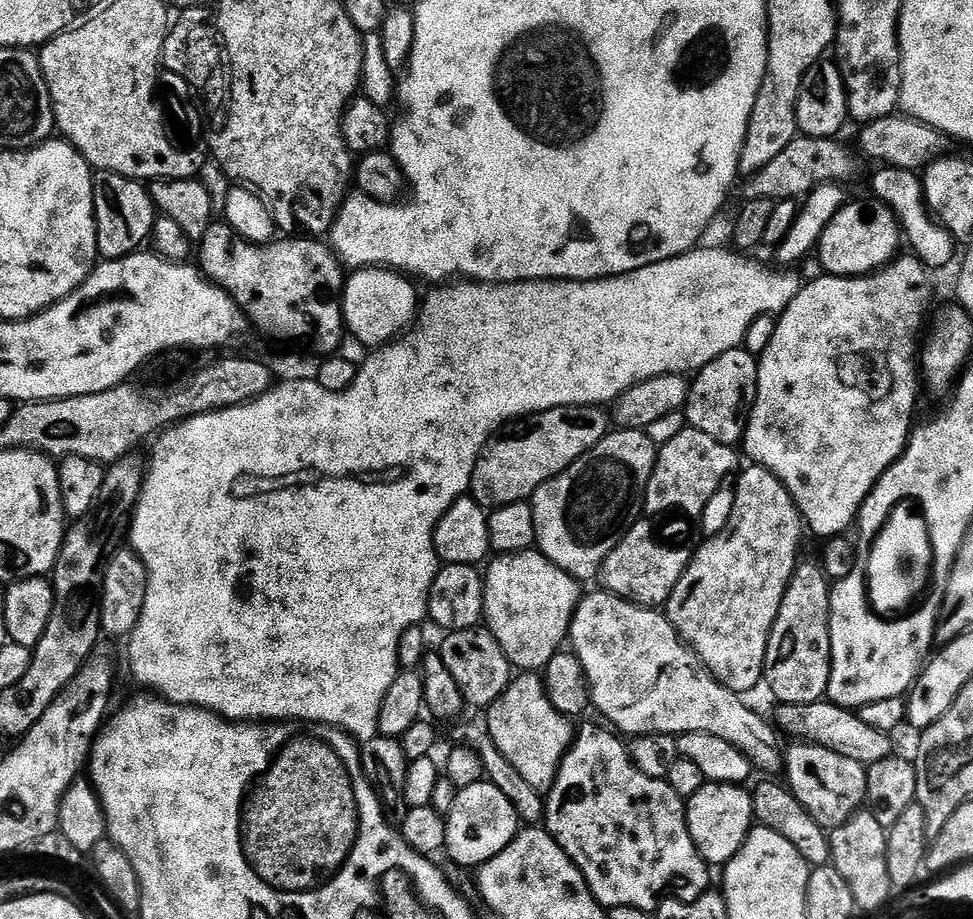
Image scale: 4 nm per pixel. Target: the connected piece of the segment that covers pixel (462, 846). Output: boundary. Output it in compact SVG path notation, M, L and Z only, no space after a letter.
M481 782L474 786L466 786L456 793L454 806L446 814L446 856L464 868L479 869L490 858L494 858L521 831L520 815L510 806L510 798L502 794L490 782Z

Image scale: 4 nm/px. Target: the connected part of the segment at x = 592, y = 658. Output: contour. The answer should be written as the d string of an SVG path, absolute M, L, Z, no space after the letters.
M599 590L593 596L585 595L580 601L580 605L576 607L576 613L572 615L572 627L570 629L570 648L576 653L576 657L582 662L584 673L588 679L588 686L592 689L592 704L597 708L606 719L612 720L611 727L617 733L623 734L628 738L637 736L655 736L663 734L666 736L679 736L681 732L709 732L714 734L714 738L722 738L726 742L730 742L730 746L734 746L739 752L752 763L753 769L760 774L776 774L772 772L783 773L786 768L786 756L783 751L776 749L776 744L772 740L768 740L768 736L763 732L764 720L752 708L747 708L743 704L741 697L737 693L730 691L728 688L719 684L709 672L703 667L697 666L698 661L692 654L691 648L680 639L680 636L674 630L672 623L668 621L667 615L663 611L655 608L641 608L639 604L632 604L628 600L624 600L620 596L613 596L607 590Z

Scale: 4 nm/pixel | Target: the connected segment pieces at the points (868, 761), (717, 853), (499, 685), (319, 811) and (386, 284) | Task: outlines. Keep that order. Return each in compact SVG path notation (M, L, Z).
M831 702L819 704L782 704L777 703L776 724L789 736L789 741L814 744L817 748L834 750L834 754L842 754L846 758L854 758L854 762L869 766L893 755L893 737L882 730L874 730L874 726L866 726L855 711L840 708Z
M705 782L698 794L687 797L686 811L690 838L694 838L698 854L709 866L729 864L754 827L751 791L738 784Z
M477 626L449 632L445 640L438 645L438 651L446 670L458 682L458 690L462 690L465 705L481 710L487 709L508 688L514 676L514 669L509 664L502 646L493 638L487 627Z
M328 726L316 731L313 736L296 736L293 740L291 737L277 751L267 772L257 779L260 780L257 784L255 781L254 787L247 793L240 814L242 854L248 860L249 869L255 872L257 880L269 884L271 888L277 888L280 892L311 892L314 888L327 885L328 881L340 871L342 865L350 859L352 847L356 845L356 836L360 833L360 815L358 814L360 792L356 792L356 776L352 776L352 764L348 764L348 760L344 760L344 756L340 756L340 748L336 748L336 744L332 744L332 740L328 740Z
M383 266L355 269L345 279L340 302L347 335L365 344L368 350L397 339L415 321L418 311L418 296L416 300L416 288L411 282L405 273Z

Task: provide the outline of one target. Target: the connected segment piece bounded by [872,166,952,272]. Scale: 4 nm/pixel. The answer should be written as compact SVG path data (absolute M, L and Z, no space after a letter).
M886 166L879 170L872 184L873 195L896 213L897 219L901 222L905 241L911 246L909 248L911 253L929 271L934 272L934 270L946 267L951 262L952 256L944 252L944 243L949 243L950 237L944 226L935 221L927 208L921 177L916 172L907 171L905 168Z

